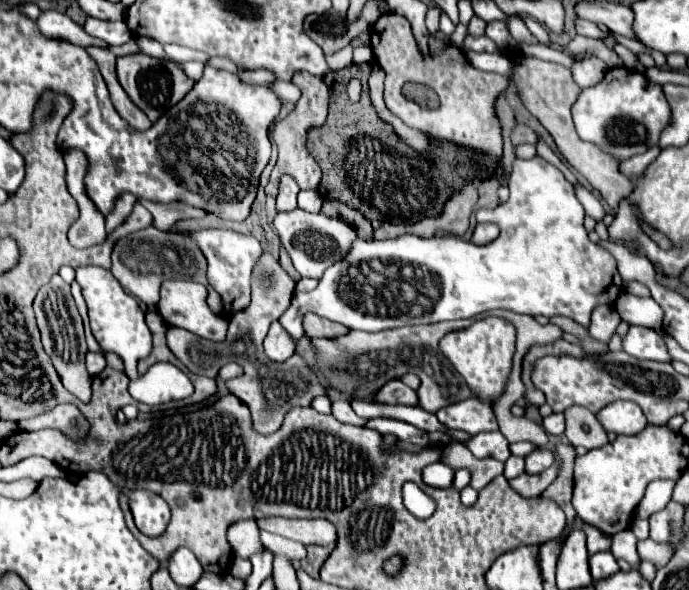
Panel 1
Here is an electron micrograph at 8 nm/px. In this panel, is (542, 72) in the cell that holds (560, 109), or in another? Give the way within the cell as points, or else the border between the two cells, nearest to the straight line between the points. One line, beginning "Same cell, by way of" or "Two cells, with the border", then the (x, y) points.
Same cell, by way of (549, 91)

